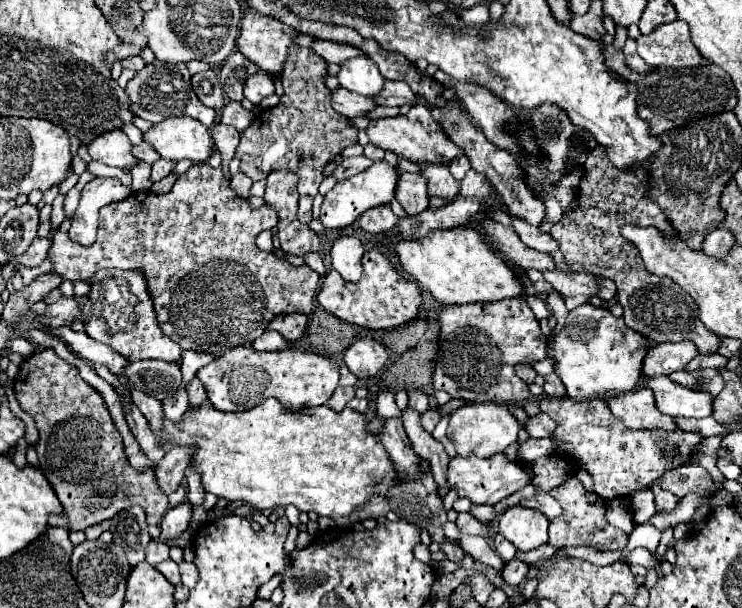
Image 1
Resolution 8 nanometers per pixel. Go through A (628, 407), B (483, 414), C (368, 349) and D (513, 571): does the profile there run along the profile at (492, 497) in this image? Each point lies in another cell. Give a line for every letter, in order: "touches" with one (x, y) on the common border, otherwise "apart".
A: apart
B: touches (479, 457)
C: apart
D: apart

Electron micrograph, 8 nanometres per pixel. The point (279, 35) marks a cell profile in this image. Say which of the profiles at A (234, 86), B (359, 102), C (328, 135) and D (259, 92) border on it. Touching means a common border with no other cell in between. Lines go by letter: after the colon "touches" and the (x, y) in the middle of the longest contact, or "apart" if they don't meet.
A: touches (247, 58)
B: apart
C: touches (287, 56)
D: touches (266, 71)

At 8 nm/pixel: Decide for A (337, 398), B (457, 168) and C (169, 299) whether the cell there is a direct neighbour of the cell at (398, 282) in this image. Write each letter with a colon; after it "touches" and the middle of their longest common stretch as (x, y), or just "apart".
A: apart
B: apart
C: touches (318, 292)

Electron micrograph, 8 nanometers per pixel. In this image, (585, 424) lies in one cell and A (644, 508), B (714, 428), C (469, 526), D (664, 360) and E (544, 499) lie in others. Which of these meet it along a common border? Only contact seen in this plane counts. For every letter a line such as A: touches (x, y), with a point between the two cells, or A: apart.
A: touches (638, 490)
B: touches (692, 431)
C: apart
D: apart
E: apart

